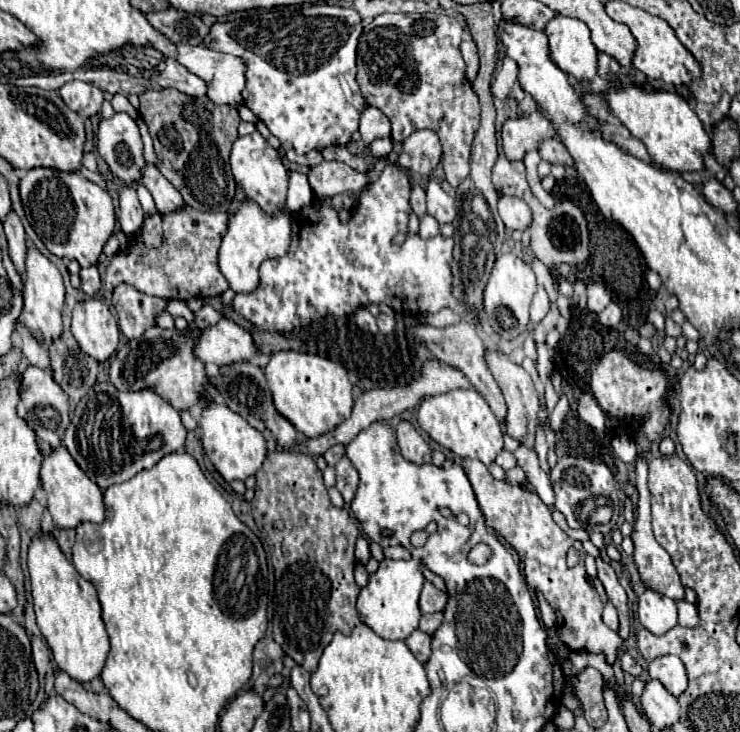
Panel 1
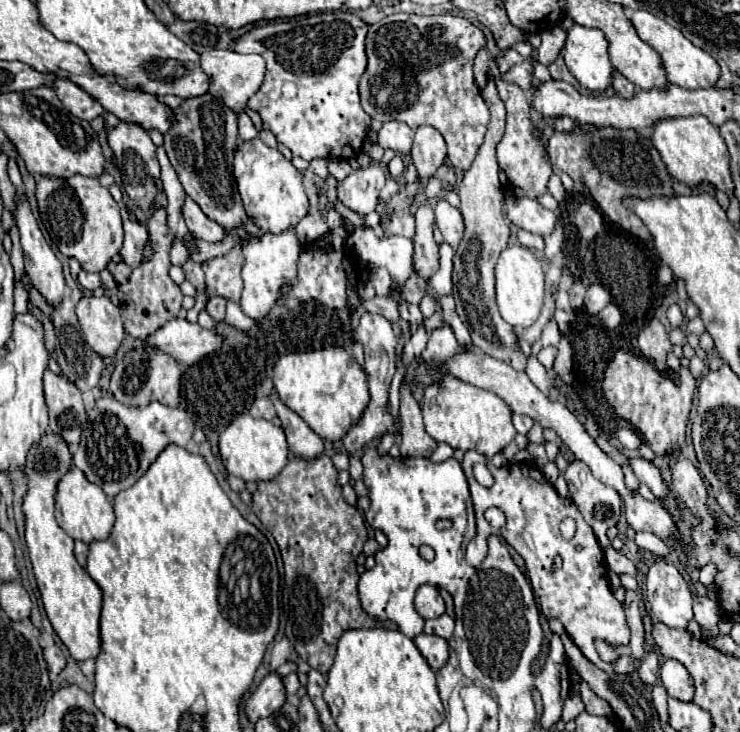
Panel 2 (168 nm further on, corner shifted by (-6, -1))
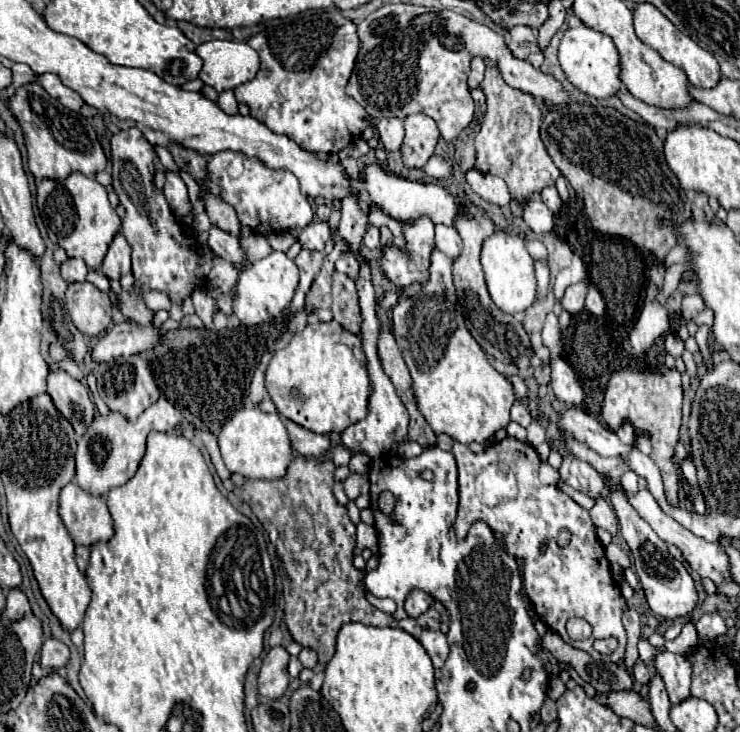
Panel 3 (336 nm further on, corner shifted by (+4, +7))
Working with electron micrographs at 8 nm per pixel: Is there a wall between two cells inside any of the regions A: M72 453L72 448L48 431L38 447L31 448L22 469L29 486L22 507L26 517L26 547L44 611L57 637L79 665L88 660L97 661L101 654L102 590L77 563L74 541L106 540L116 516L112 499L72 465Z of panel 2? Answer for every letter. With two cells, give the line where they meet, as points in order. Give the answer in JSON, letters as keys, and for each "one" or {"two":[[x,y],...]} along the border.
{"A":{"two":[[71,464],[56,483],[53,511],[56,522],[73,541]]}}

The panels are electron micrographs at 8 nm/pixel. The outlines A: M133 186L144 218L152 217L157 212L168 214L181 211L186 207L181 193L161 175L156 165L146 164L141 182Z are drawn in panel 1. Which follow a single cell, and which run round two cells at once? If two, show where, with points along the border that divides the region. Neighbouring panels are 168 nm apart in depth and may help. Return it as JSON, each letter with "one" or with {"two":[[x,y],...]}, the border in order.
{"A":{"two":[[140,183],[151,195],[157,211]]}}

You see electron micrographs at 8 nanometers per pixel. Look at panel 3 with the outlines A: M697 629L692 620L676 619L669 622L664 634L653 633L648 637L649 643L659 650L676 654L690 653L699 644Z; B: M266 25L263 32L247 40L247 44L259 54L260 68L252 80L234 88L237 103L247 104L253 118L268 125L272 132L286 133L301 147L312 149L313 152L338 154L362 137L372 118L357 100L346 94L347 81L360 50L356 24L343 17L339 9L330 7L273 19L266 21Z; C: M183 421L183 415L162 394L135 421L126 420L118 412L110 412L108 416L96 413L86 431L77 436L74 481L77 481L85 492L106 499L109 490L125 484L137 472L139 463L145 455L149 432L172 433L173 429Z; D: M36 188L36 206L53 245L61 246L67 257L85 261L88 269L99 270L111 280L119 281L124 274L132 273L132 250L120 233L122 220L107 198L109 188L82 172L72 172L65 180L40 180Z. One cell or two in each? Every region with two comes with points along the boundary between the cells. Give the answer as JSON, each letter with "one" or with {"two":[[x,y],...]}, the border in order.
{"A":{"two":[[686,620],[678,635],[673,639],[668,640],[661,635]]},"B":"one","C":"one","D":{"two":[[119,232],[110,242],[104,258],[98,267],[99,269]]}}

